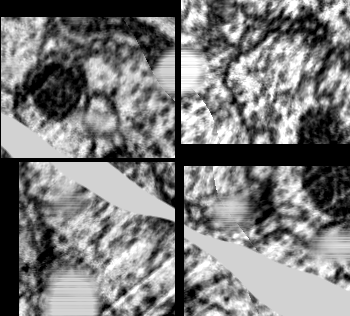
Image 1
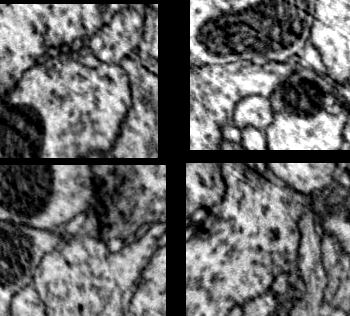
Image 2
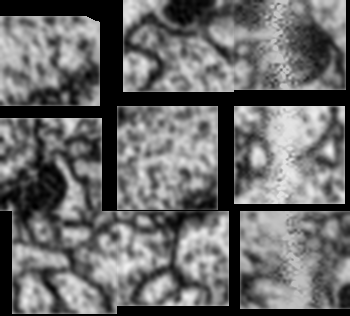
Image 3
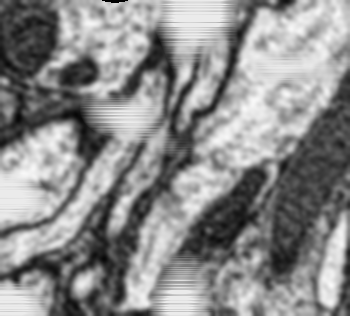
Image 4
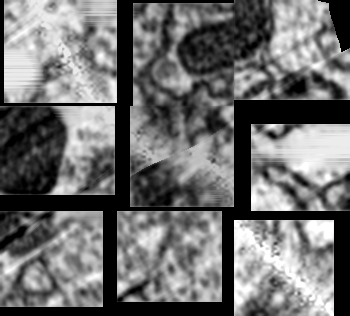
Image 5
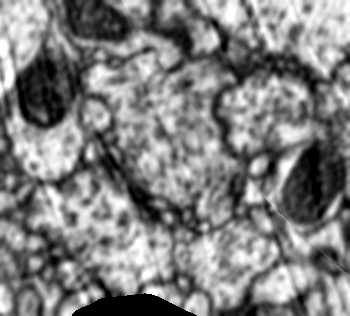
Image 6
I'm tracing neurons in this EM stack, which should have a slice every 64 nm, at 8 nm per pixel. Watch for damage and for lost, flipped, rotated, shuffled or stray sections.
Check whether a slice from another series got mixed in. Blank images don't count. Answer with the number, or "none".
4

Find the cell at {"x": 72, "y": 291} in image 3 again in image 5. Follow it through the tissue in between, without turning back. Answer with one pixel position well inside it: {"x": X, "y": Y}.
{"x": 35, "y": 279}

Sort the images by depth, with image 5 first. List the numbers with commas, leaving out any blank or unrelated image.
5, 2, 1, 6, 3

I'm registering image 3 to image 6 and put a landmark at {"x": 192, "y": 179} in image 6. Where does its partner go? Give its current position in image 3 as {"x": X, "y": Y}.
{"x": 147, "y": 174}

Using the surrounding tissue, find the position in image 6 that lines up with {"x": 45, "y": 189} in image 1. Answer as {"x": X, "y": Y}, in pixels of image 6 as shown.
{"x": 33, "y": 165}

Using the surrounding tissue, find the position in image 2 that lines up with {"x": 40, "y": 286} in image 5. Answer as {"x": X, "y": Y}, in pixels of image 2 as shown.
{"x": 27, "y": 315}

